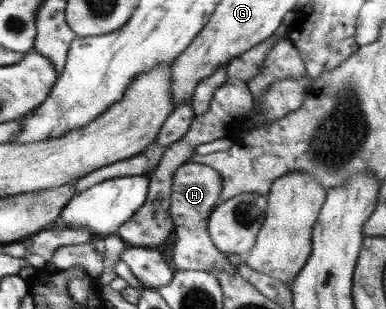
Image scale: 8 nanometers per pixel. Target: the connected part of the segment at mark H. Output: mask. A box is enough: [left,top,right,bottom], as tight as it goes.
[169,162,239,275]

